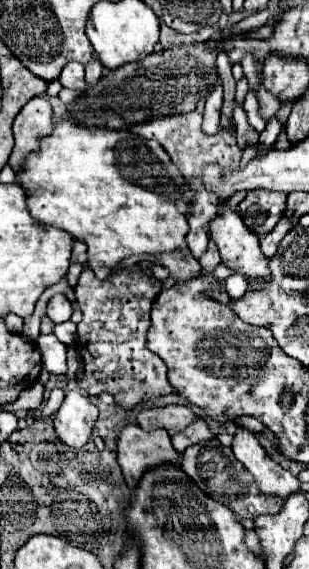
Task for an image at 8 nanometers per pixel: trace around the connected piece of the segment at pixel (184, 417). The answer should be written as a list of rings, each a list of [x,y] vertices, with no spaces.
[[[169,404],[161,408],[145,408],[137,412],[137,424],[143,430],[165,428],[171,432],[181,432],[183,428],[187,428],[187,424],[191,424],[191,418],[193,420],[197,418],[193,410],[187,406],[177,406],[177,404]]]

